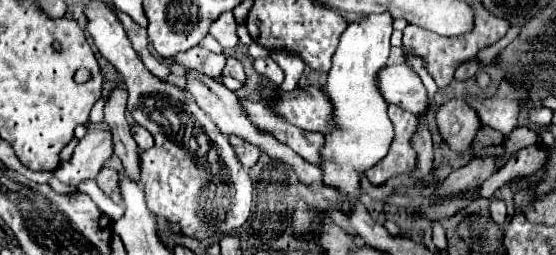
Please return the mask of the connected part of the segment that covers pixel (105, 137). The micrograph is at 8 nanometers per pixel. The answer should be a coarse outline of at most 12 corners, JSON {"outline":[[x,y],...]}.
{"outline":[[89,130],[53,172],[79,186],[111,158],[111,132]]}

